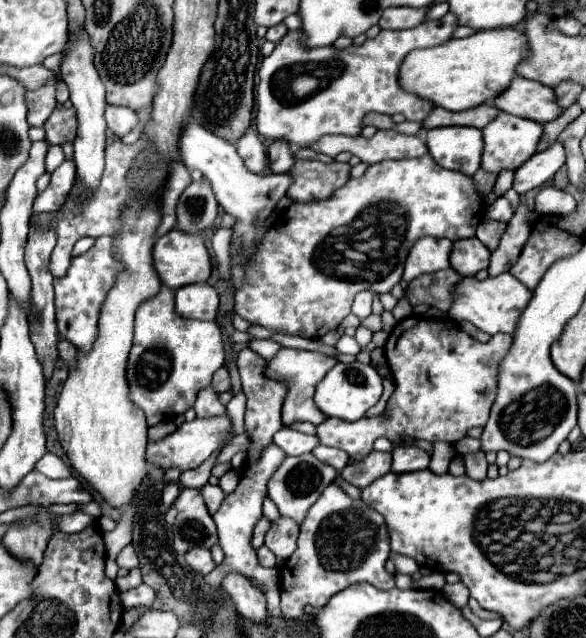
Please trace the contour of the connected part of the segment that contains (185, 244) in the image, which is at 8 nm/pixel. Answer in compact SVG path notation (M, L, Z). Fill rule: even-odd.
M172 229L170 233L166 233L164 237L160 237L156 241L152 255L154 255L154 267L160 275L160 281L164 285L168 285L170 289L178 289L178 287L184 287L190 283L208 281L208 277L212 273L212 259L204 245L202 235L192 235L192 233Z

